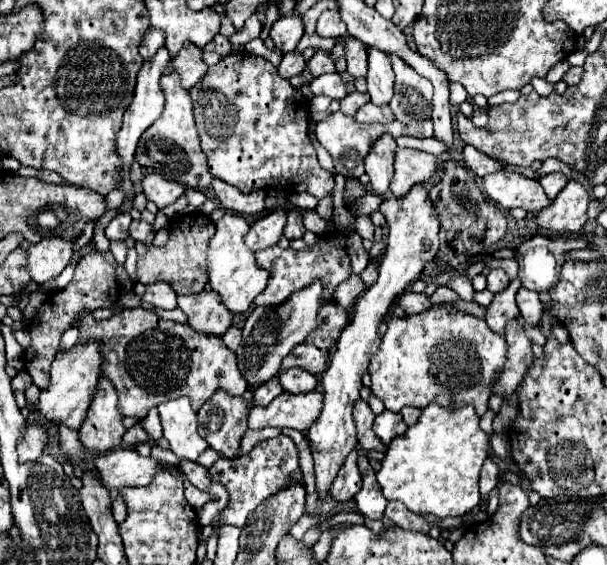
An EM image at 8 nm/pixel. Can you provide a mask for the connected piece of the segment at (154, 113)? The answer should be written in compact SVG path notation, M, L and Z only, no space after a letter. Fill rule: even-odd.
M163 46L163 48L157 50L157 54L155 54L153 58L149 58L149 60L143 62L143 66L141 66L141 70L139 70L139 74L137 74L137 88L135 88L133 102L131 102L131 106L129 106L127 112L125 112L125 116L123 116L123 128L121 128L119 134L117 134L117 152L119 152L121 160L123 160L123 174L125 174L123 184L121 184L121 190L127 192L127 198L129 198L129 200L135 196L133 184L131 184L131 180L129 180L129 166L131 166L131 162L133 162L133 152L135 152L135 146L137 146L141 134L143 134L143 132L161 116L161 112L163 112L165 98L163 98L163 92L161 92L161 88L159 88L159 78L161 78L161 74L167 70L169 60L171 60L171 56L169 56L167 48Z

